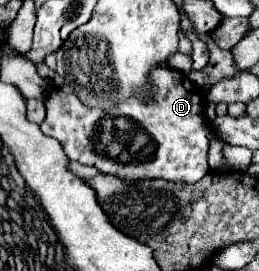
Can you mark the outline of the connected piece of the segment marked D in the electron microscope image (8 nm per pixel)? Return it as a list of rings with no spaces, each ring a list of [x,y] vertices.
[[[160,66],[152,70],[154,102],[144,104],[128,98],[112,110],[88,110],[76,94],[56,90],[46,100],[46,118],[42,132],[56,138],[70,160],[94,166],[104,174],[124,180],[164,178],[170,182],[196,184],[208,174],[208,144],[212,122],[206,118],[208,94],[182,72]]]

